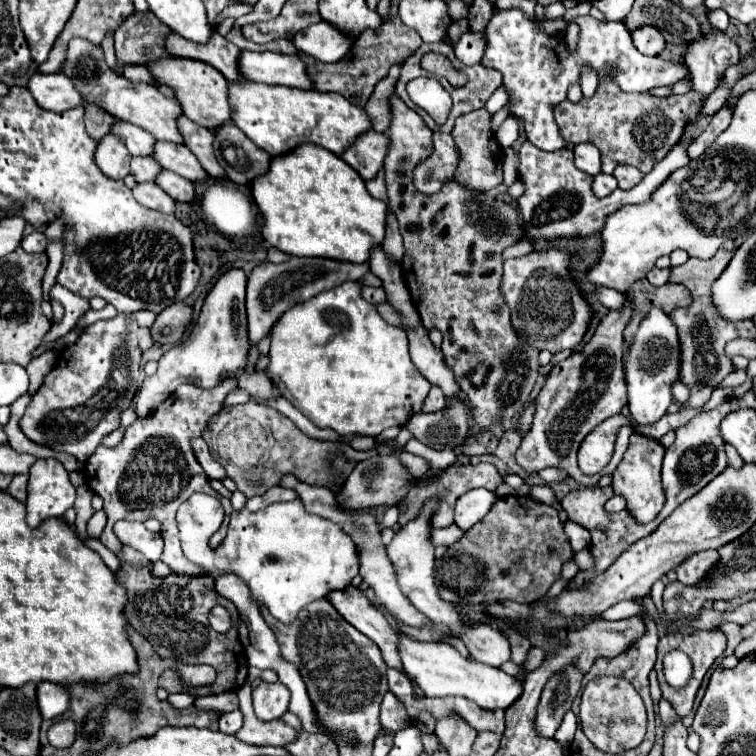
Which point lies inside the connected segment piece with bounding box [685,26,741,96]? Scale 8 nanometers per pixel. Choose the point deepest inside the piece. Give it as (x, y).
(714, 52)

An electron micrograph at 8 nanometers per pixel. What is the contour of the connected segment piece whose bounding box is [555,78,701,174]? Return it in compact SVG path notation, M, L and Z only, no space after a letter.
M605 78L605 82L599 82L593 98L581 98L575 104L569 100L561 102L555 108L555 120L567 142L591 142L599 148L601 172L611 174L615 166L629 164L647 174L681 140L685 126L697 116L699 106L701 96L693 92L685 96L673 94L669 98L631 94L619 90L613 78Z

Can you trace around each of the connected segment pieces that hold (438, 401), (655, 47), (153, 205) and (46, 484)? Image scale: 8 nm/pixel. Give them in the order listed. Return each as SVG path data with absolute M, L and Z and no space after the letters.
M431 386L431 392L423 404L423 412L439 412L447 408L447 400L443 396L441 390L437 390L437 386Z
M643 26L643 28L637 28L635 32L631 32L631 36L633 36L635 48L645 56L657 56L665 48L665 38L657 28Z
M155 182L137 184L133 188L133 196L139 204L143 204L149 210L157 210L157 212L163 212L163 214L175 212L175 200L167 192L163 192Z
M55 458L37 460L29 470L27 482L27 524L37 528L47 518L59 518L75 502L75 486Z

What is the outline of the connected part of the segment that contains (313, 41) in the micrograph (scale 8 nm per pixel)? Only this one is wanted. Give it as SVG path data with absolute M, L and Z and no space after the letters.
M325 20L297 32L291 40L297 52L313 56L321 62L339 62L353 46L347 36L343 36L335 26L327 24Z

